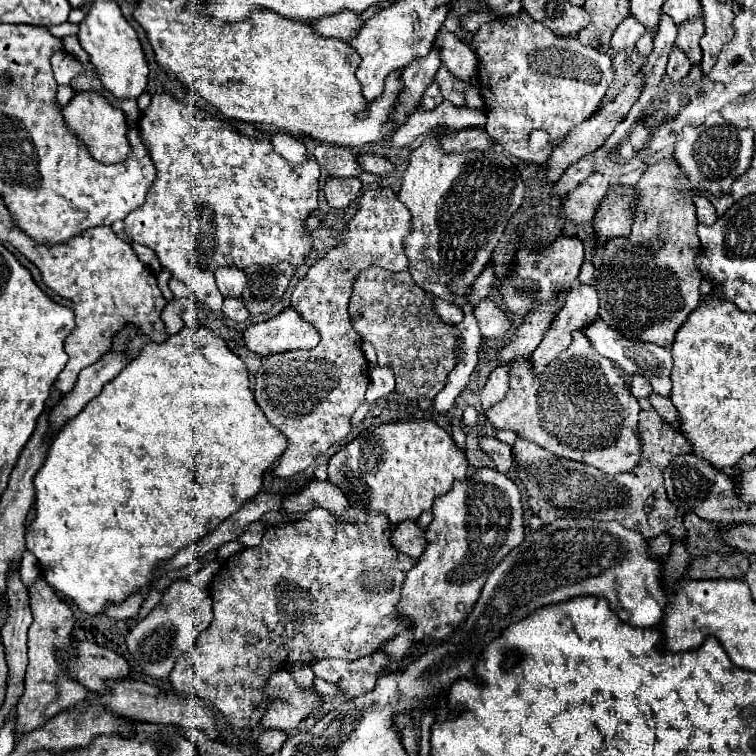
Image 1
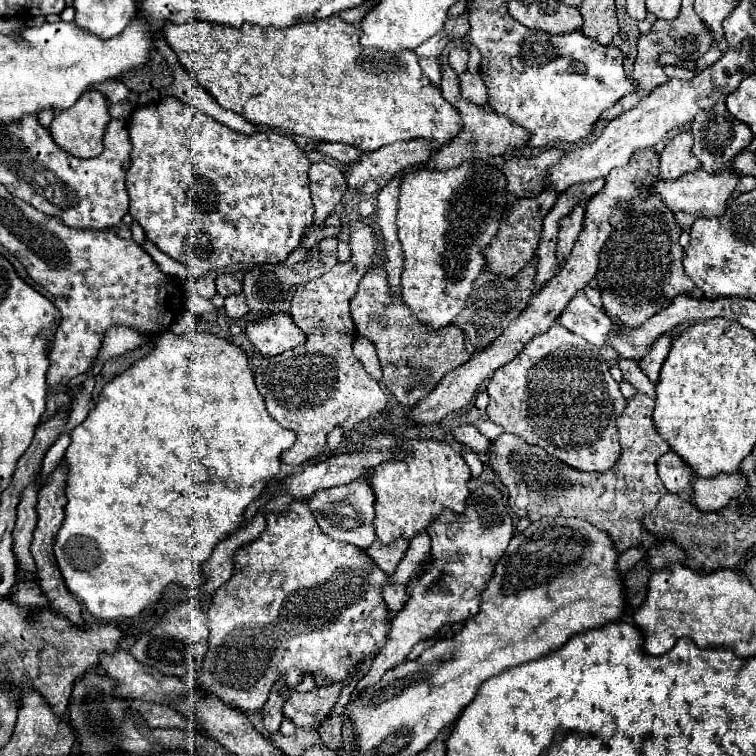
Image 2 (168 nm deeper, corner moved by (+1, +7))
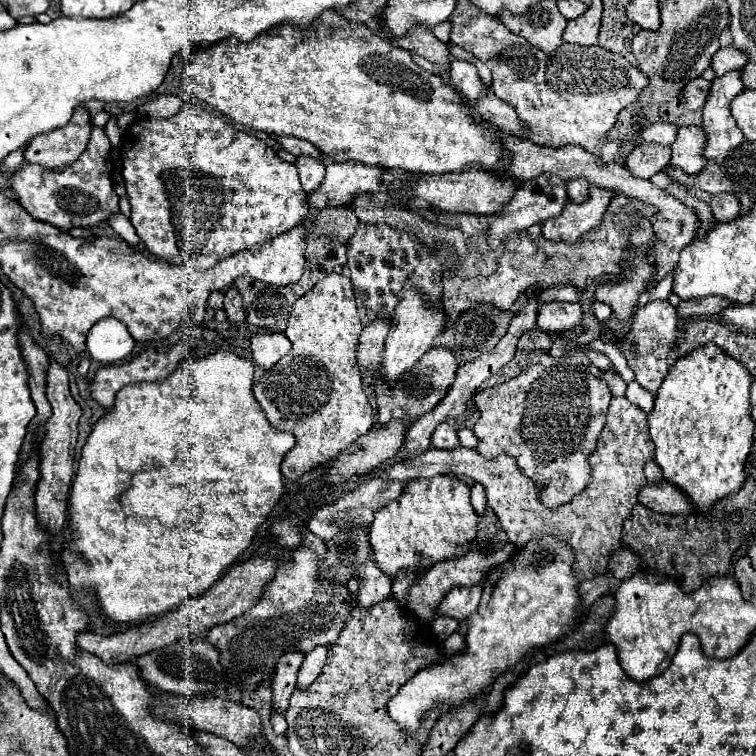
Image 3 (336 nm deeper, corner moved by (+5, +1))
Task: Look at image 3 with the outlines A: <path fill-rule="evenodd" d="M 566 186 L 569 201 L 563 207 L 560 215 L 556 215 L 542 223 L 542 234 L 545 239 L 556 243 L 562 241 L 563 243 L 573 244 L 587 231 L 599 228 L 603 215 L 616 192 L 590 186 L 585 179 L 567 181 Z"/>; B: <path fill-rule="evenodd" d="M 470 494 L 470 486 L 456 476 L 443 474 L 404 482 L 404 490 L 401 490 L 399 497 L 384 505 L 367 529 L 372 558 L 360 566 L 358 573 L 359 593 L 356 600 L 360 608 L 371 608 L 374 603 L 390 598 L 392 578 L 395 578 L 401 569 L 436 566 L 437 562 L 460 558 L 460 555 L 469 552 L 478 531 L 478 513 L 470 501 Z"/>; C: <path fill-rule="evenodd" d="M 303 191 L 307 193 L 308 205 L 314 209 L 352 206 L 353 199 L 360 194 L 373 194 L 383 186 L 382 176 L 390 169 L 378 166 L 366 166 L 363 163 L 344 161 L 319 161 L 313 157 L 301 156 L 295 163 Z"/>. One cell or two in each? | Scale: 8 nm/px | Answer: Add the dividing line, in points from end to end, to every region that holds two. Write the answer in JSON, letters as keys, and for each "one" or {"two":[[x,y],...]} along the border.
{"A":{"two":[[590,186],[588,188],[588,197],[582,202],[576,203],[569,200]]},"B":{"two":[[372,558],[381,568],[391,578]]},"C":{"two":[[327,161],[322,182],[308,196]]}}

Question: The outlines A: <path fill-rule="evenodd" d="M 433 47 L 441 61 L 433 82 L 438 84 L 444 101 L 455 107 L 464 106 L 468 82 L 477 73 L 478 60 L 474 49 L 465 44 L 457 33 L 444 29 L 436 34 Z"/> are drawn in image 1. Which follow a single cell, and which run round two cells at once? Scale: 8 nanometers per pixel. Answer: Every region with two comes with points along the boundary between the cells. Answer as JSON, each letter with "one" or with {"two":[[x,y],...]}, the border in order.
{"A":{"two":[[441,65],[443,64],[457,77],[467,82]]}}

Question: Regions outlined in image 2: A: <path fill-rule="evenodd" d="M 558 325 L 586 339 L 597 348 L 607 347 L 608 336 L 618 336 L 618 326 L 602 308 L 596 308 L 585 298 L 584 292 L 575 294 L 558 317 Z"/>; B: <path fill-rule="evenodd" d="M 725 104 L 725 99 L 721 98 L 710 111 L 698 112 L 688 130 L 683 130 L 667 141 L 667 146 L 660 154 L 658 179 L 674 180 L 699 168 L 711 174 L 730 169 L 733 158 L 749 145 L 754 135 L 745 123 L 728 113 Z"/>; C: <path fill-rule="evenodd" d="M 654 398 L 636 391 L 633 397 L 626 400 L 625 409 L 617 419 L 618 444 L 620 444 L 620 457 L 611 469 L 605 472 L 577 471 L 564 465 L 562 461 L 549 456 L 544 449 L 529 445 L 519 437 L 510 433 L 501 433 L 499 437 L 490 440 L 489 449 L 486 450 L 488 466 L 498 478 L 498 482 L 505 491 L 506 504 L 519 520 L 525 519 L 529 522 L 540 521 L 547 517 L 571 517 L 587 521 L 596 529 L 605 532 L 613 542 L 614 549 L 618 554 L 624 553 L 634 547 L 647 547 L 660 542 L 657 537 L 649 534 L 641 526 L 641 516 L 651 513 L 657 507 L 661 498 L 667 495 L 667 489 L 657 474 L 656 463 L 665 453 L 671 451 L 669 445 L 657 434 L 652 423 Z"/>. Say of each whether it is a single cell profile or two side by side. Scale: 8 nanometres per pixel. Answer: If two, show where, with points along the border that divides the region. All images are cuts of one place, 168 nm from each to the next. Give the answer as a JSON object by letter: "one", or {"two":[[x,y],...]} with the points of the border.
{"A":"one","B":{"two":[[688,129],[692,132],[693,136],[692,154],[702,167]]},"C":"one"}

